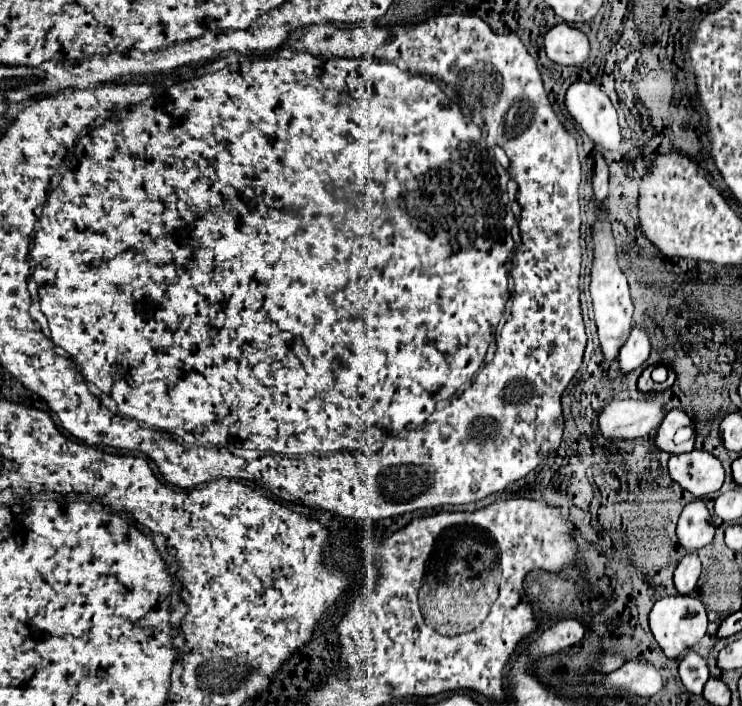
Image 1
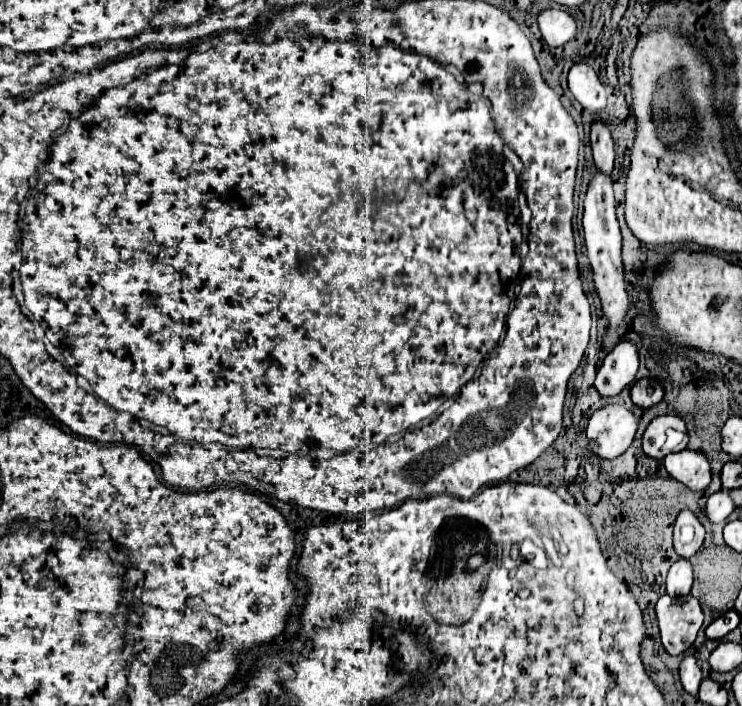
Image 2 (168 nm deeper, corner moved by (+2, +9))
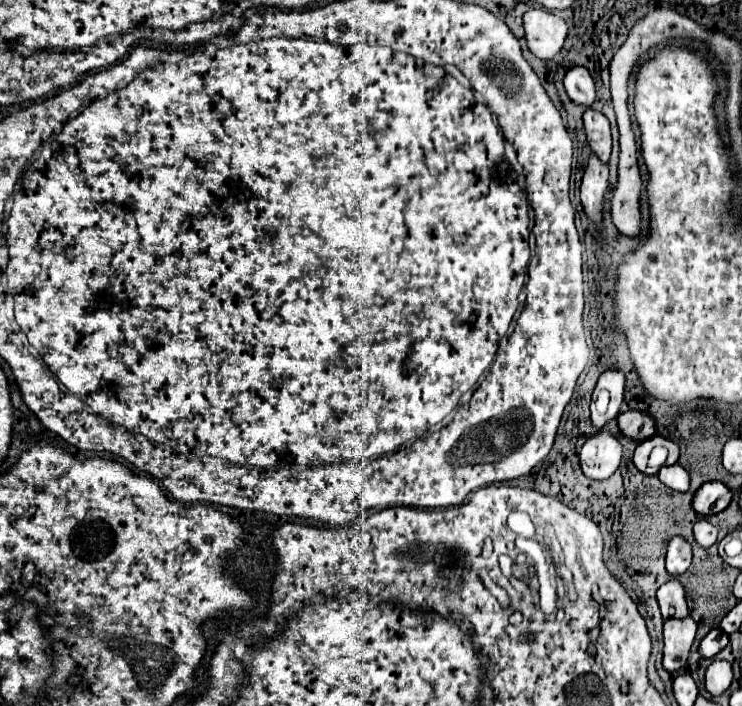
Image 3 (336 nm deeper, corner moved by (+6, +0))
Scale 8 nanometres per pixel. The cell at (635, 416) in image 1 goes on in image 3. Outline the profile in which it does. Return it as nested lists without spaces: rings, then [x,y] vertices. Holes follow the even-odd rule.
[[[608,429],[590,435],[580,451],[580,465],[584,475],[598,481],[608,479],[620,467],[622,453],[622,443]]]

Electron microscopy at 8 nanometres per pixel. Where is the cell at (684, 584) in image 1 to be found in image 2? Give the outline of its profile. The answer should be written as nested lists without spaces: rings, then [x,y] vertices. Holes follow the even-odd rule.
[[[680,558],[672,564],[668,578],[666,578],[666,592],[670,596],[688,596],[692,588],[692,566],[688,560]]]

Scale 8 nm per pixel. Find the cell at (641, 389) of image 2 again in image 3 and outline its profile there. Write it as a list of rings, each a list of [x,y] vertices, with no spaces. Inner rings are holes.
[[[630,409],[626,413],[620,413],[618,425],[620,425],[620,431],[624,435],[632,437],[634,441],[644,441],[644,439],[648,439],[648,437],[652,437],[656,433],[654,417],[648,411]]]

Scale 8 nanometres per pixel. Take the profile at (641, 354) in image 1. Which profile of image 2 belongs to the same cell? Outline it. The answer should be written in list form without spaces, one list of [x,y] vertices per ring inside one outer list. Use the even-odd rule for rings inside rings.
[[[624,340],[604,358],[594,388],[602,398],[612,398],[634,382],[636,372],[638,372],[636,346]]]

